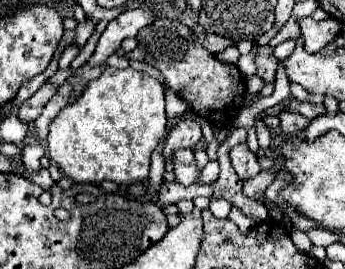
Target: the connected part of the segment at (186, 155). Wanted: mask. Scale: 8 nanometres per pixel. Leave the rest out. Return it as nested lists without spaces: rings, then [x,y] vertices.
[[[179,149],[179,151],[175,153],[175,157],[173,157],[173,167],[175,167],[177,181],[183,183],[183,185],[197,183],[199,175],[201,175],[201,169],[197,167],[193,149]]]

